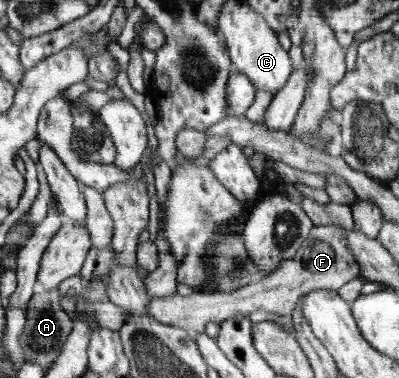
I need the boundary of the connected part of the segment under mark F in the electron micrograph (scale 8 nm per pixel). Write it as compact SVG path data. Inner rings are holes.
M336 225L313 226L308 240L304 242L295 257L283 261L277 270L269 276L261 277L231 292L203 293L194 291L188 296L173 294L169 298L155 298L149 304L149 314L157 322L168 323L169 326L180 327L190 333L205 330L209 322L225 322L235 314L251 314L257 310L275 312L279 315L292 316L296 302L315 288L339 290L347 281L361 276L361 268L355 255L349 249L343 228Z

